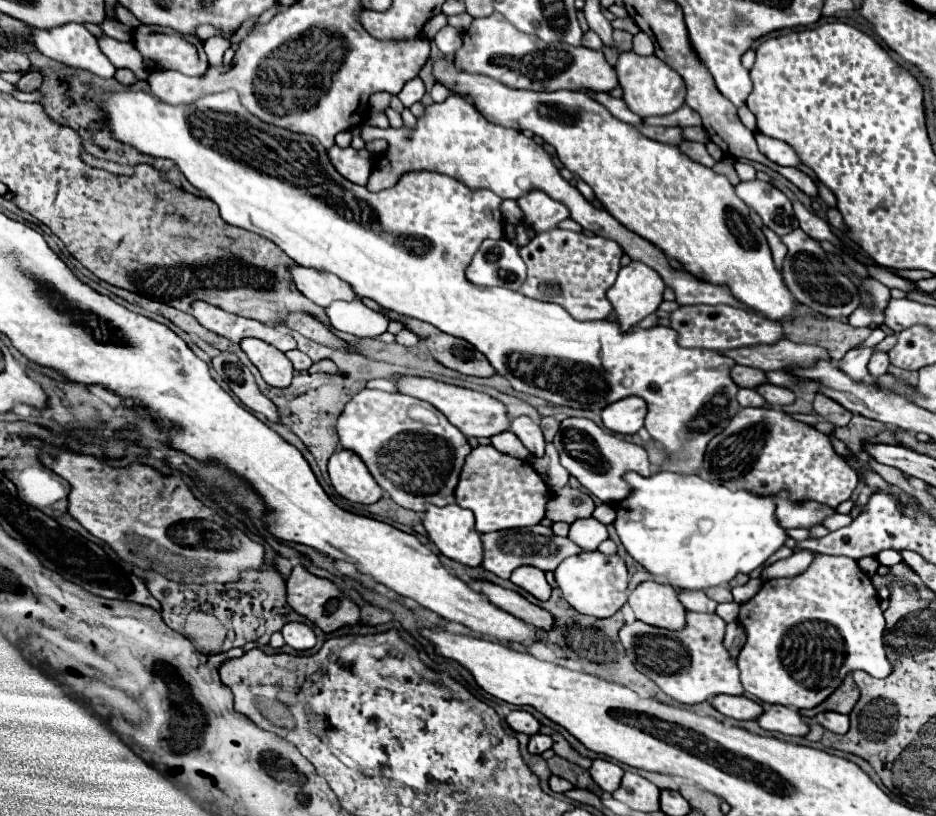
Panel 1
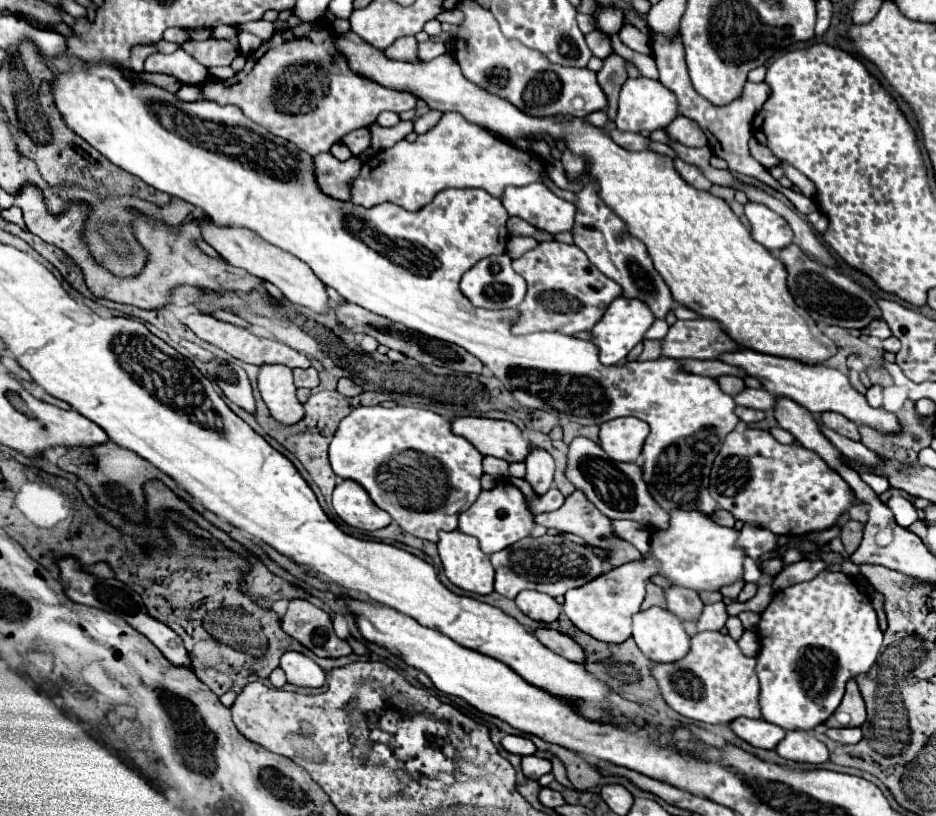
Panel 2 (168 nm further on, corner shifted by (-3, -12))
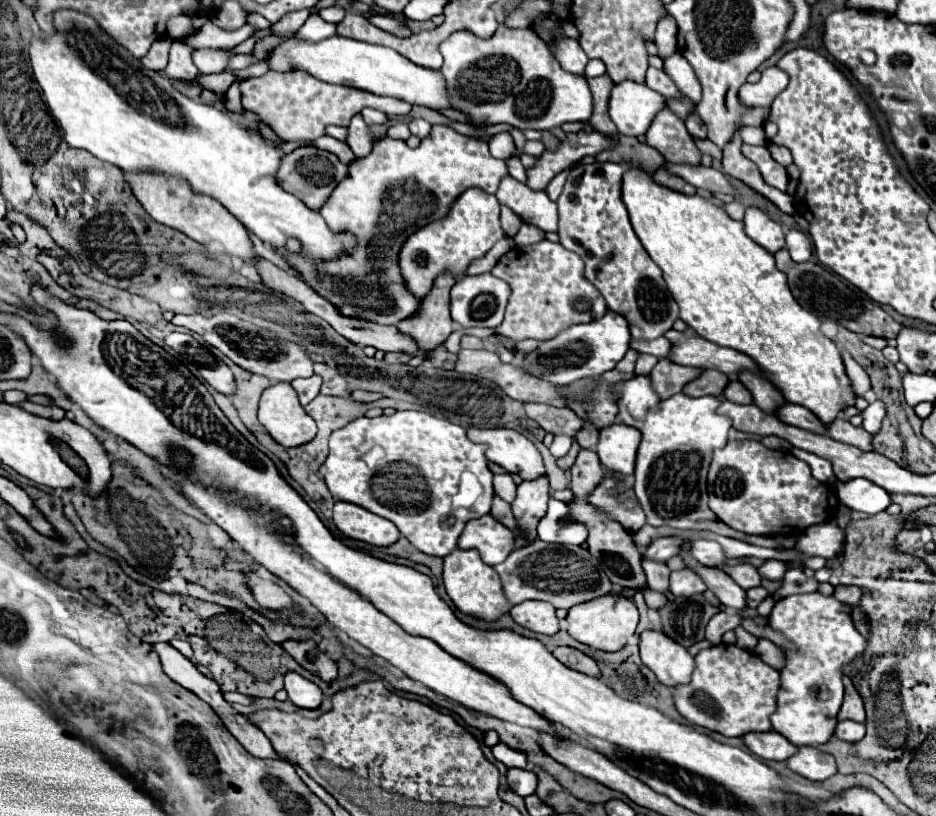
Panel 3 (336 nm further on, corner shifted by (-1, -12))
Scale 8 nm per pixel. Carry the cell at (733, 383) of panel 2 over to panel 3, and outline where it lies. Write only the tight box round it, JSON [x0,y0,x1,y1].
[683,370,729,398]

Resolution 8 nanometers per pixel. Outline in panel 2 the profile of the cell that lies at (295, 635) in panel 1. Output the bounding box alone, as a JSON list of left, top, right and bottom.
[281,650,325,688]

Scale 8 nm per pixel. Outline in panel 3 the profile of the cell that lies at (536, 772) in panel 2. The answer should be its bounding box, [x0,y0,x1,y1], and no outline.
[507,768,537,798]

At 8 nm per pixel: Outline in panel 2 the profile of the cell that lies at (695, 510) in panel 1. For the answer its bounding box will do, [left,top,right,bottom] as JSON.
[649,508,747,592]

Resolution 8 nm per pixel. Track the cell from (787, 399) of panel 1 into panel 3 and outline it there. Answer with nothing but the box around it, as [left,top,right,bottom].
[723,380,753,404]

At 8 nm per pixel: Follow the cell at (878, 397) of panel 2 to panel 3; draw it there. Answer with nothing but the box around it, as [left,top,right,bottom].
[861,400,885,434]

